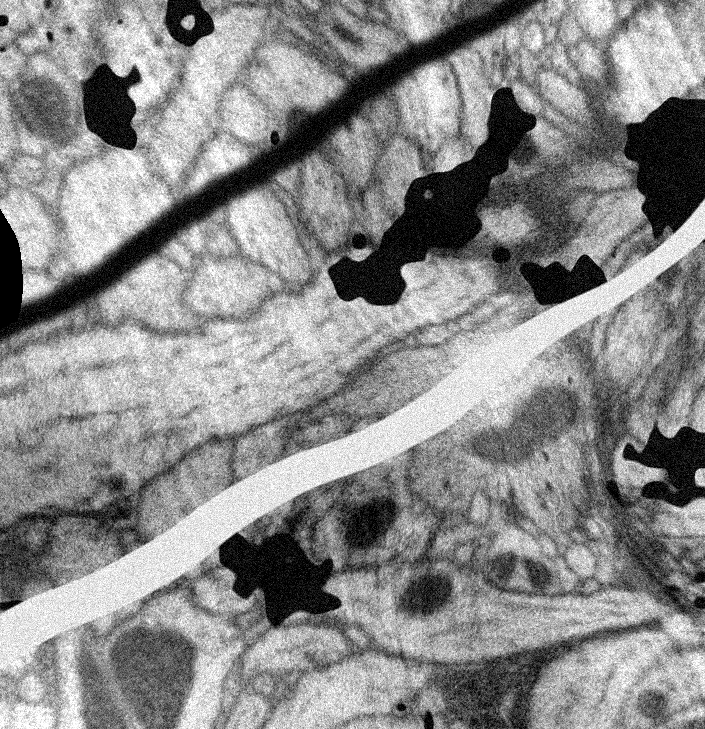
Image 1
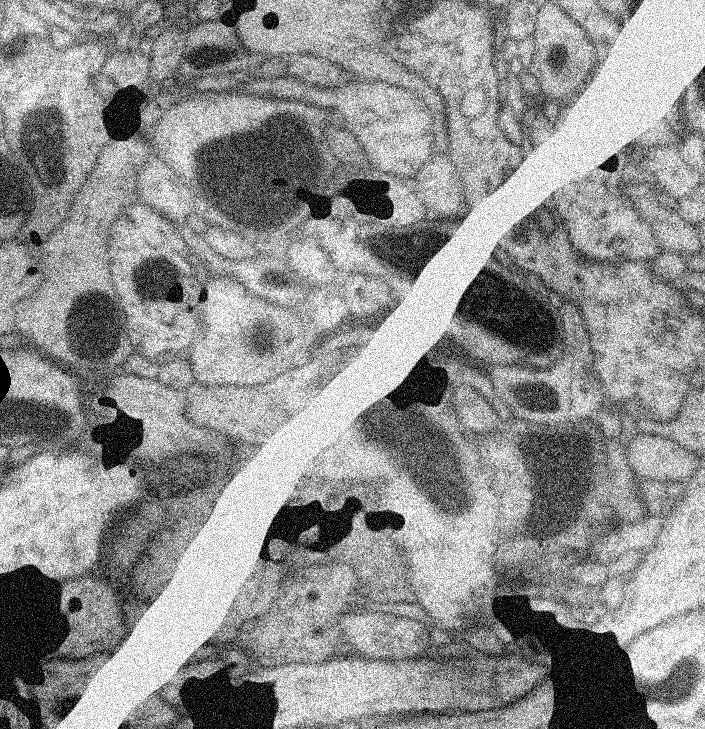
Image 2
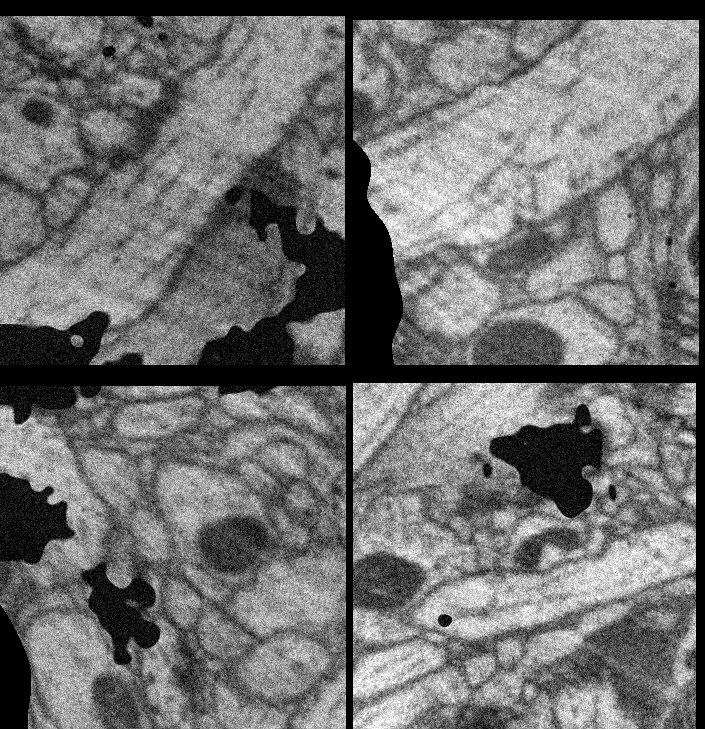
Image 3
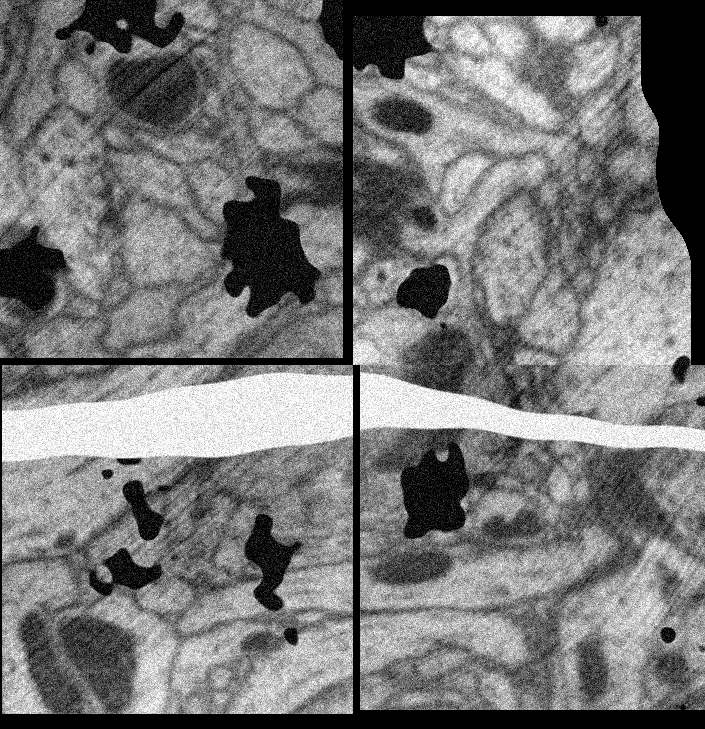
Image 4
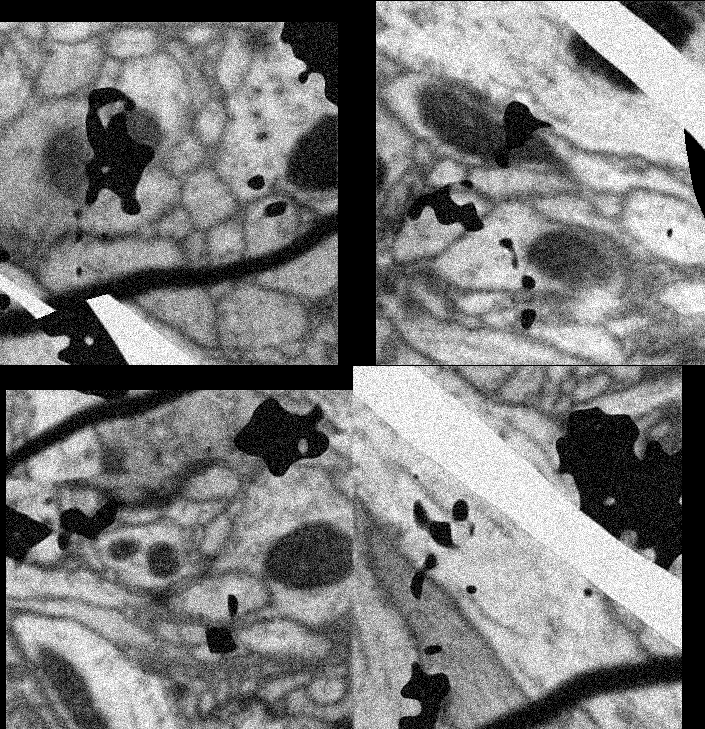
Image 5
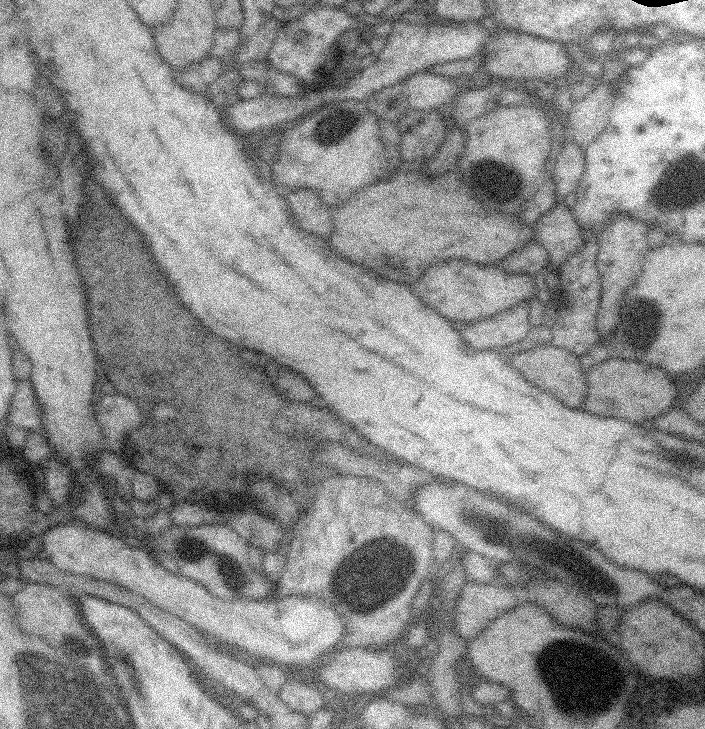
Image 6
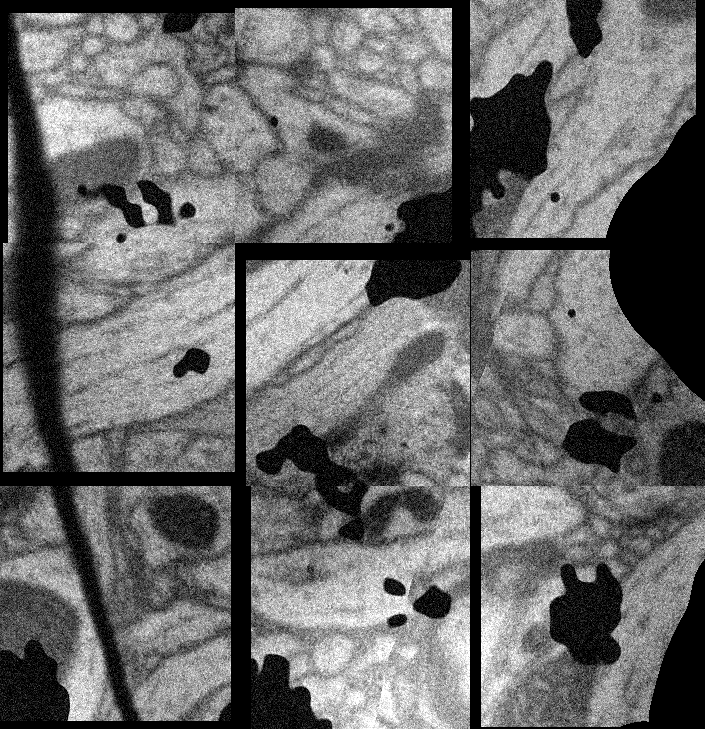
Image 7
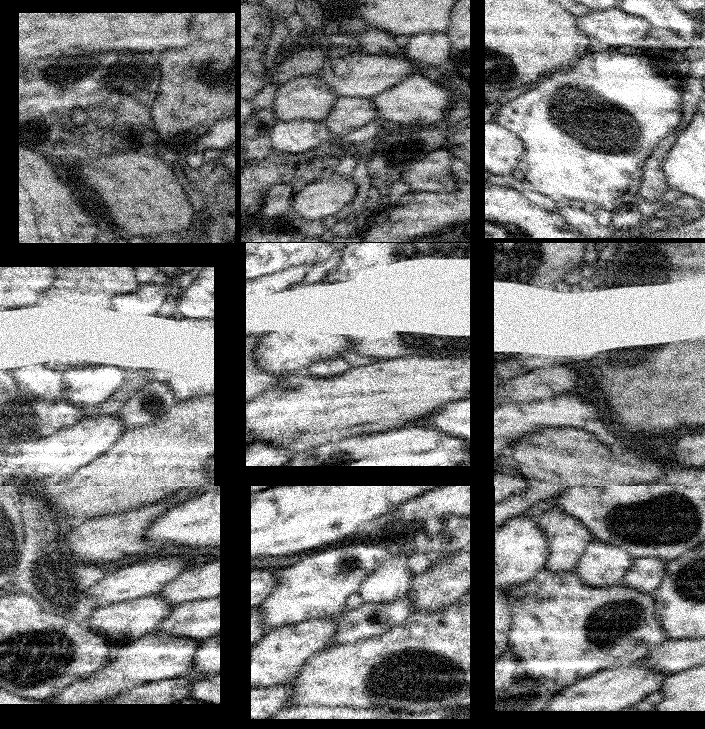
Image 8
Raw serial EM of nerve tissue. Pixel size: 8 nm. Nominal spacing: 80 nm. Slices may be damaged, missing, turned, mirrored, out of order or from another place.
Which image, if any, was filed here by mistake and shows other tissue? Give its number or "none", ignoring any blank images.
8

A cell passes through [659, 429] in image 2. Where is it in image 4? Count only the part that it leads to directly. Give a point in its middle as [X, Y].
[554, 321]

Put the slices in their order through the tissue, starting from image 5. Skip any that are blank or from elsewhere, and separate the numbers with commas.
5, 6, 3, 7, 1, 4, 2

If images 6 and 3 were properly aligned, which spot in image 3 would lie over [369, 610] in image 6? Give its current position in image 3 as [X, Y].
[392, 609]

